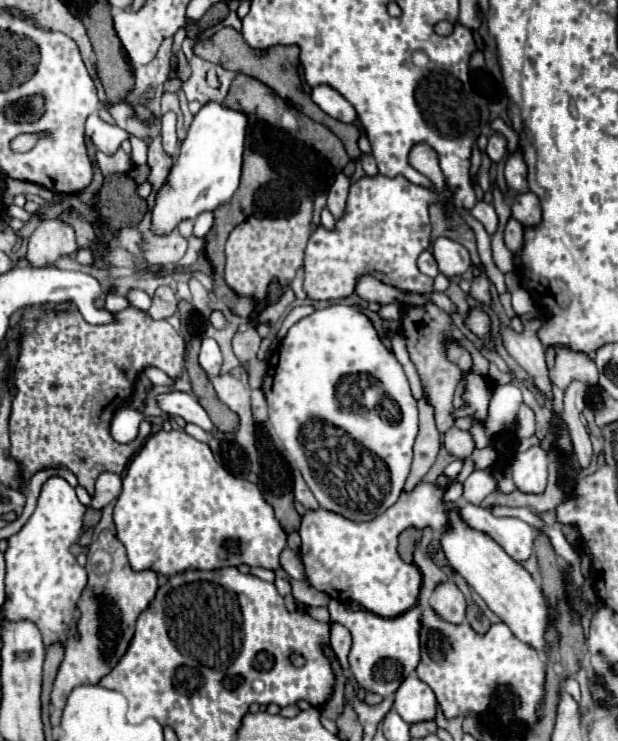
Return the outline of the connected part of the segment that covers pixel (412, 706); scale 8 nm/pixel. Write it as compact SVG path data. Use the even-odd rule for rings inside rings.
M409 676L397 688L393 708L407 724L415 724L435 718L437 700L425 682L421 682L417 676Z

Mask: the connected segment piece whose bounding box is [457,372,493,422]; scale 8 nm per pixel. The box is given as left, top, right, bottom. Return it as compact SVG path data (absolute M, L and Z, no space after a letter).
M475 372L467 374L467 390L463 394L467 408L457 410L457 418L467 416L467 414L475 414L483 422L487 416L487 406L489 406L491 394L493 394L493 384L489 384L487 378L477 376Z

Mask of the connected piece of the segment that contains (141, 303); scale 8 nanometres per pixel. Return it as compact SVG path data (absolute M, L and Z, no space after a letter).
M129 290L129 292L127 292L127 300L129 300L131 306L135 306L135 308L139 308L139 310L147 310L147 308L151 306L151 298L149 298L149 294L143 292L143 290Z

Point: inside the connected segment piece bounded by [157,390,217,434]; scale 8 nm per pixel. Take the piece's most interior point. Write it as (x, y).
(174, 403)

